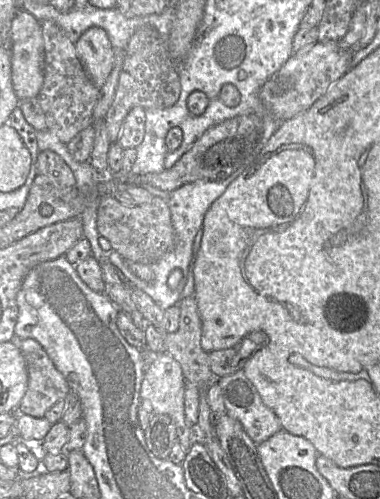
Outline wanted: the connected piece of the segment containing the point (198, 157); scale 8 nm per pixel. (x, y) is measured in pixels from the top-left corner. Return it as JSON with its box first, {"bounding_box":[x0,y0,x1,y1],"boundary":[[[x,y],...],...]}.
{"bounding_box":[131,115,262,192],"boundary":[[[257,115],[238,116],[223,121],[222,123],[214,125],[206,130],[204,134],[195,141],[191,148],[182,155],[182,157],[172,168],[165,169],[160,173],[148,173],[136,176],[136,178],[134,178],[134,182],[131,183],[135,183],[139,186],[152,185],[161,190],[172,192],[186,183],[191,183],[197,180],[222,181],[234,173],[253,154],[260,141],[262,128],[262,120]]]}

